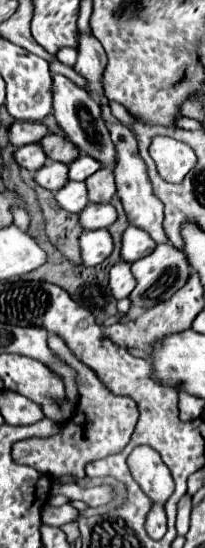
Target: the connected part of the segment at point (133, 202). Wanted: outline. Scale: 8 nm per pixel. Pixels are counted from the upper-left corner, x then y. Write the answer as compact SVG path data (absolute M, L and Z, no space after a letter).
M107 122L107 130L111 134L111 140L115 142L117 196L123 204L123 210L125 210L129 222L137 228L147 230L157 244L169 242L165 232L163 232L163 204L153 196L153 188L151 188L149 178L147 178L147 168L145 168L145 162L141 160L141 156L137 152L137 140L135 140L133 132L123 124L111 124L111 122Z

